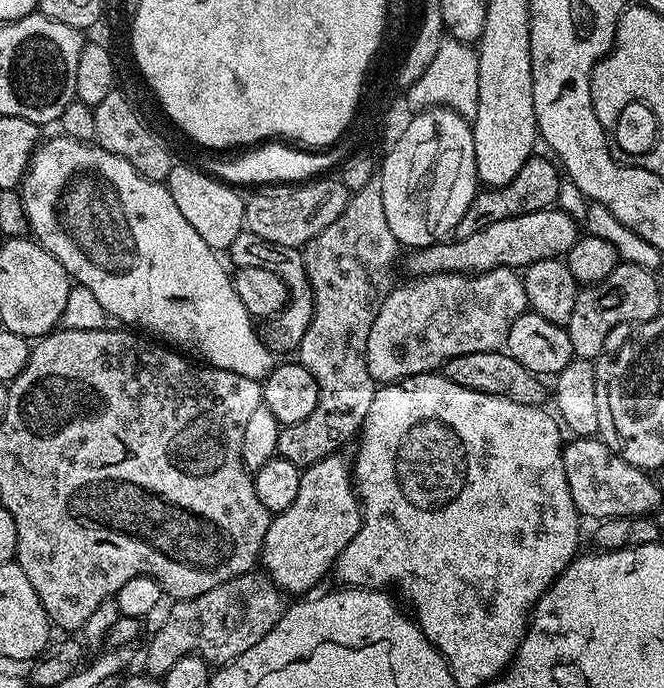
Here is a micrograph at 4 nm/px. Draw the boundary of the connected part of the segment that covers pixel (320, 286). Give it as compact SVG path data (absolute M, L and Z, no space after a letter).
M373 182L364 187L360 192L353 192L348 197L348 205L346 210L342 210L342 214L338 214L338 218L334 218L334 222L330 222L330 226L326 226L326 230L318 233L308 244L303 245L304 265L306 266L306 274L308 275L308 284L312 287L310 297L310 305L312 304L312 312L310 311L310 319L308 321L308 329L302 338L298 349L298 360L304 364L306 370L310 372L317 380L320 387L318 390L318 404L314 412L310 414L305 421L295 422L293 425L283 425L278 434L278 446L276 451L279 456L286 458L290 462L294 462L300 469L309 468L314 462L318 462L322 458L339 453L340 447L347 442L348 439L355 437L360 429L364 427L364 419L370 410L370 402L374 402L374 394L377 390L377 382L370 374L370 370L366 366L366 338L370 338L370 326L374 326L374 318L378 314L378 310L382 306L382 302L392 291L394 281L392 281L392 267L396 264L396 255L402 252L401 244L394 238L394 234L390 230L390 222L386 222L386 210L382 210L382 194L380 193L379 183Z

